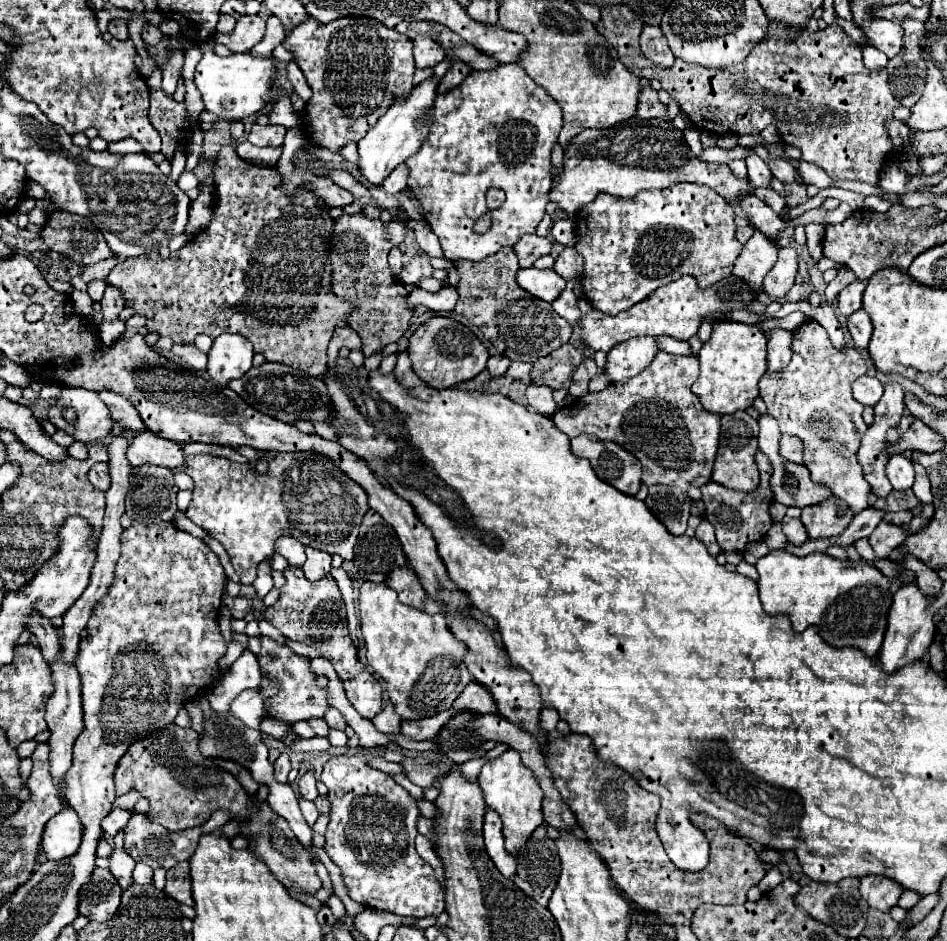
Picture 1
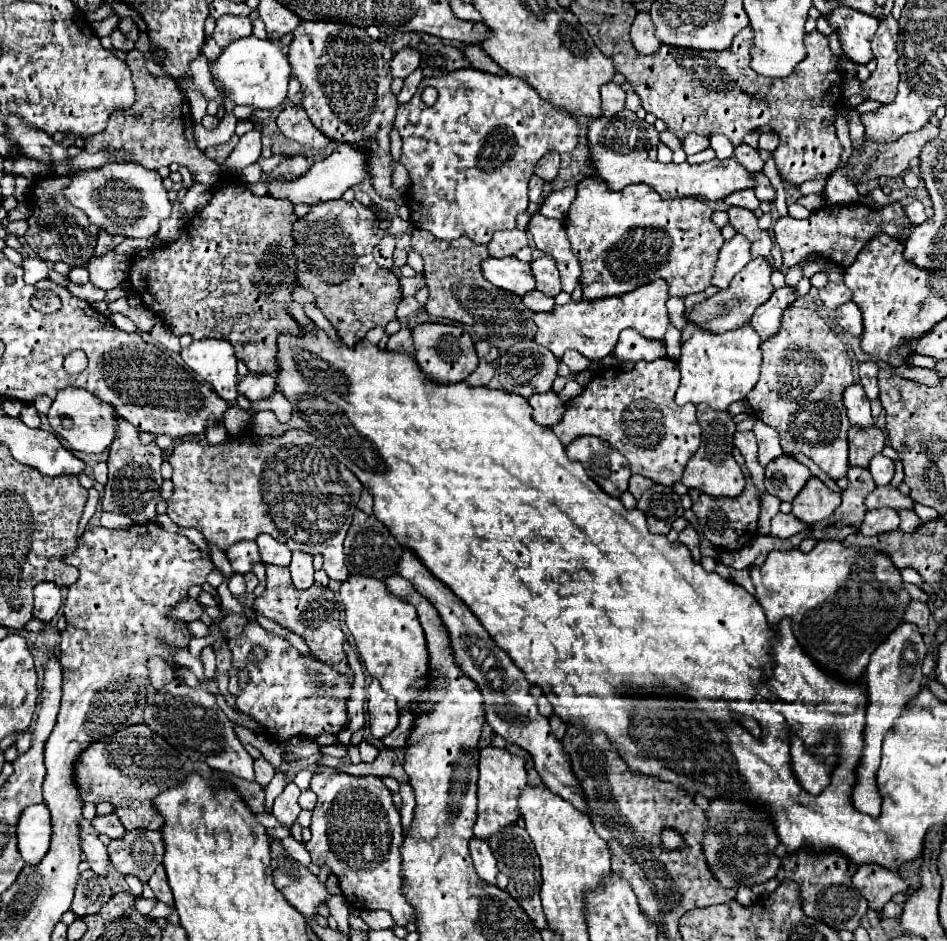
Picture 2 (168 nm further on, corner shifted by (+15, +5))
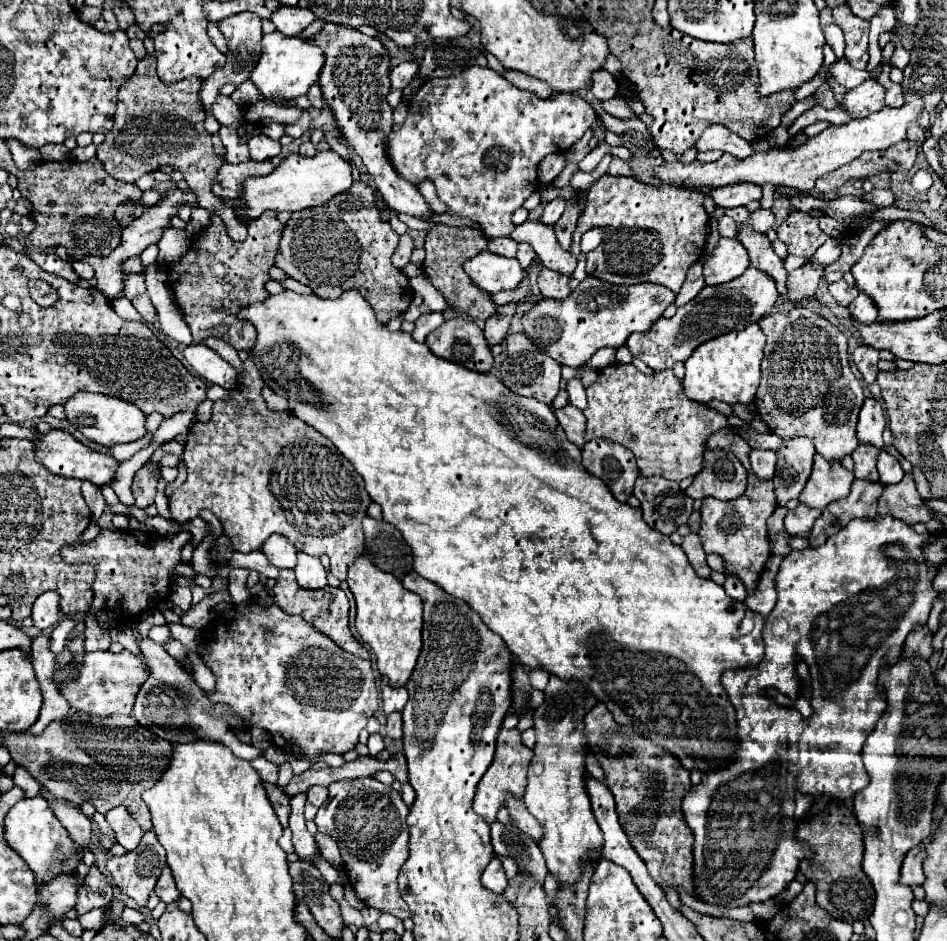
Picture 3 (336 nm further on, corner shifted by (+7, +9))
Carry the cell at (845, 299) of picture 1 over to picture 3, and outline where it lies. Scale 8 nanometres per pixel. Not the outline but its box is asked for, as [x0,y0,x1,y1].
[829,280,859,306]

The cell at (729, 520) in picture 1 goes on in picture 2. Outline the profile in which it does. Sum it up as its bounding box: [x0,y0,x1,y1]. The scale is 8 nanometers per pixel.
[689,448,759,550]

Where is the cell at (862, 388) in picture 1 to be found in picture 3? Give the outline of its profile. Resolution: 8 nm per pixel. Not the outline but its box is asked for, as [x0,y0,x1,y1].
[857,398,887,448]

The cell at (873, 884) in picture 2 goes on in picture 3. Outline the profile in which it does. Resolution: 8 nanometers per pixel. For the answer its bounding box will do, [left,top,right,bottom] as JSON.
[901,846,925,886]

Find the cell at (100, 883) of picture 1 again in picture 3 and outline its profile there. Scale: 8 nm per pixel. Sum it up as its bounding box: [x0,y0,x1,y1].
[77,866,113,916]

